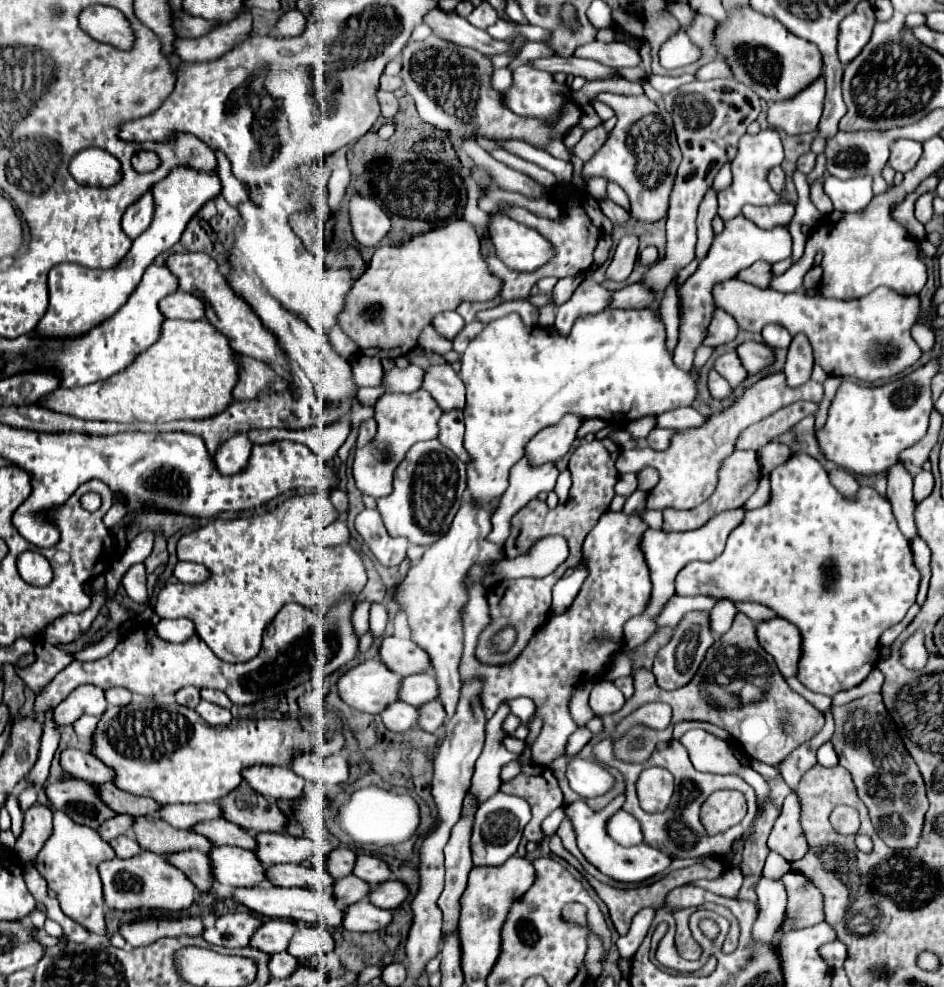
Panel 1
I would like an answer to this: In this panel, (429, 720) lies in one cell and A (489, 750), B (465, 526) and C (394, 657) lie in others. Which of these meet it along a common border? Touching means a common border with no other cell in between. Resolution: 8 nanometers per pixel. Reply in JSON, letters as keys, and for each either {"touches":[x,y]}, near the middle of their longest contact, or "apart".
{"A":"apart","B":{"touches":[443,709]},"C":"apart"}

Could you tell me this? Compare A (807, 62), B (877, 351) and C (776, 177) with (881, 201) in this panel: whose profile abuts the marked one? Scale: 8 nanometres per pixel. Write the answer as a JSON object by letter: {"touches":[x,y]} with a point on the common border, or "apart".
{"A":"apart","B":{"touches":[868,293]},"C":"apart"}

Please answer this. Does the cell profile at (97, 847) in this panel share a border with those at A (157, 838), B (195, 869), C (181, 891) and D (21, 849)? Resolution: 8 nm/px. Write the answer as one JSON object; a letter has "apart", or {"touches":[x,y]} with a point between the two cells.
{"A":"apart","B":"apart","C":{"touches":[101,881]},"D":{"touches":[46,839]}}

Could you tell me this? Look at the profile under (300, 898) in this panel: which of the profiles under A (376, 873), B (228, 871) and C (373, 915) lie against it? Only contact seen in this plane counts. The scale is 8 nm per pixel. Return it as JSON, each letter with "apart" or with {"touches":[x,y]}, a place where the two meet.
{"A":"apart","B":{"touches":[247,886]},"C":{"touches":[342,917]}}

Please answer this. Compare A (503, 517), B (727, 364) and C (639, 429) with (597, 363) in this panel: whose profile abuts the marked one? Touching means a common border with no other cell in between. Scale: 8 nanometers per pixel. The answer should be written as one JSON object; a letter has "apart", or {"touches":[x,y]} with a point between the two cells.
{"A":{"touches":[508,477]},"B":"apart","C":{"touches":[639,418]}}

